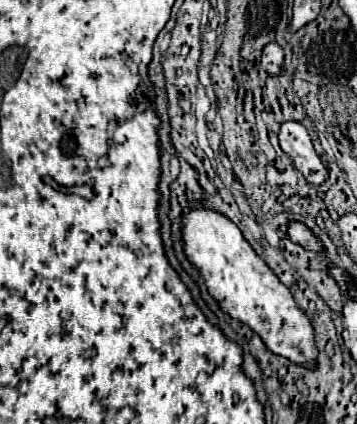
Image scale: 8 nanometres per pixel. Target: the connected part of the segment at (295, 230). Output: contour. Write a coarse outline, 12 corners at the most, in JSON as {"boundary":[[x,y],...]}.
{"boundary":[[288,221],[286,237],[322,253],[320,241],[302,221]]}

